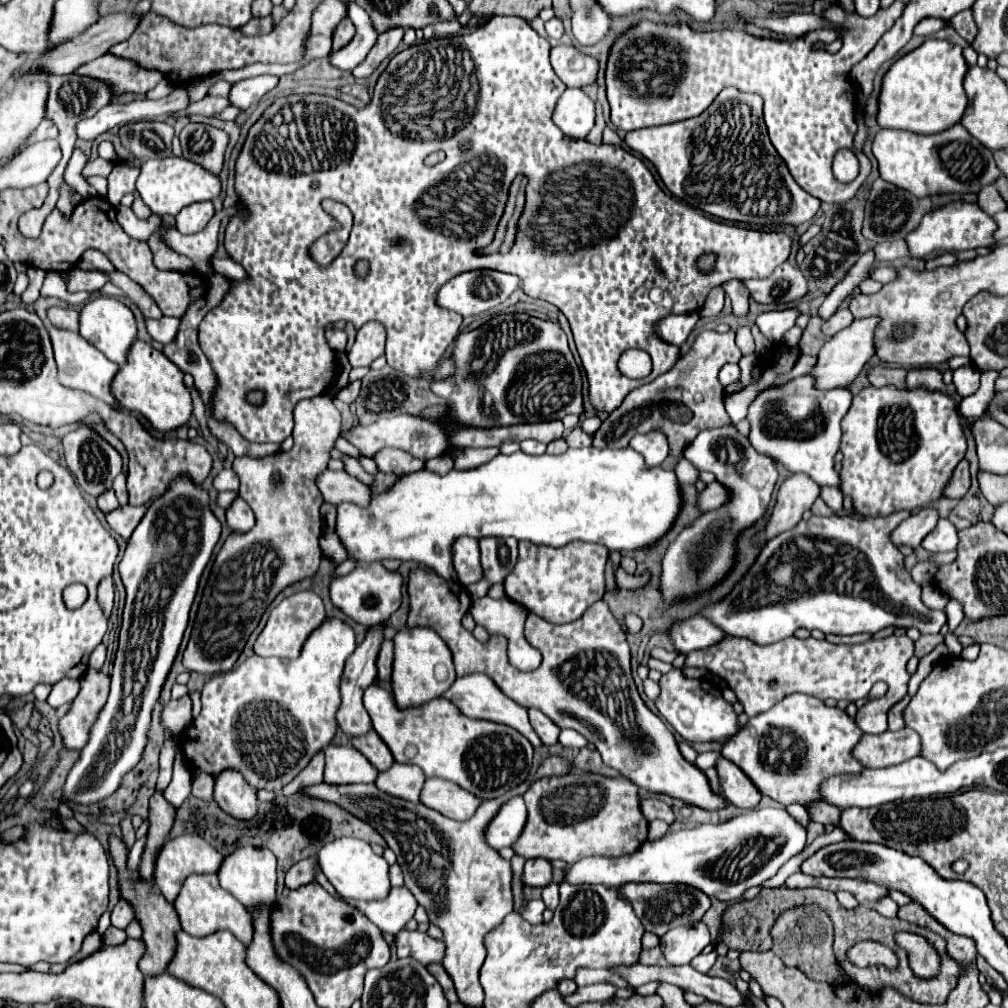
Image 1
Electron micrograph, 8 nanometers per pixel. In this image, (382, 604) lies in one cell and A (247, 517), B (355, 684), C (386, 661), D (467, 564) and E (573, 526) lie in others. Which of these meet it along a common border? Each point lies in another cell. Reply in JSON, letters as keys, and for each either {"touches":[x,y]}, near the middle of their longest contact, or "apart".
{"A":"apart","B":{"touches":[376,624]},"C":"apart","D":"apart","E":{"touches":[369,562]}}

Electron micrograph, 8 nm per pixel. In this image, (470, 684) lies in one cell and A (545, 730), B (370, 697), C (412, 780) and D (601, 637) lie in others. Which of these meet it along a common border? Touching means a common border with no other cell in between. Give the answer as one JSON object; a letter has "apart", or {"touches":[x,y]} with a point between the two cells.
{"A":{"touches":[533,728]},"B":{"touches":[489,721]},"C":"apart","D":{"touches":[496,686]}}

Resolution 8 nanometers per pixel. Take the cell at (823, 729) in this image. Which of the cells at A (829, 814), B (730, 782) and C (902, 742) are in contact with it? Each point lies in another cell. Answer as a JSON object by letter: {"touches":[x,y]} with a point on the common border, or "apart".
{"A":{"touches":[813,800]},"B":{"touches":[745,773]},"C":{"touches":[853,756]}}

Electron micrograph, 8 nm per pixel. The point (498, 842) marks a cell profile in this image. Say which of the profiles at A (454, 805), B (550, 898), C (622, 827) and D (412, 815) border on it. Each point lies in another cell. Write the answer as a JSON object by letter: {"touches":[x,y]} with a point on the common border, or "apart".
{"A":"apart","B":"apart","C":{"touches":[525,822]},"D":{"touches":[491,820]}}

